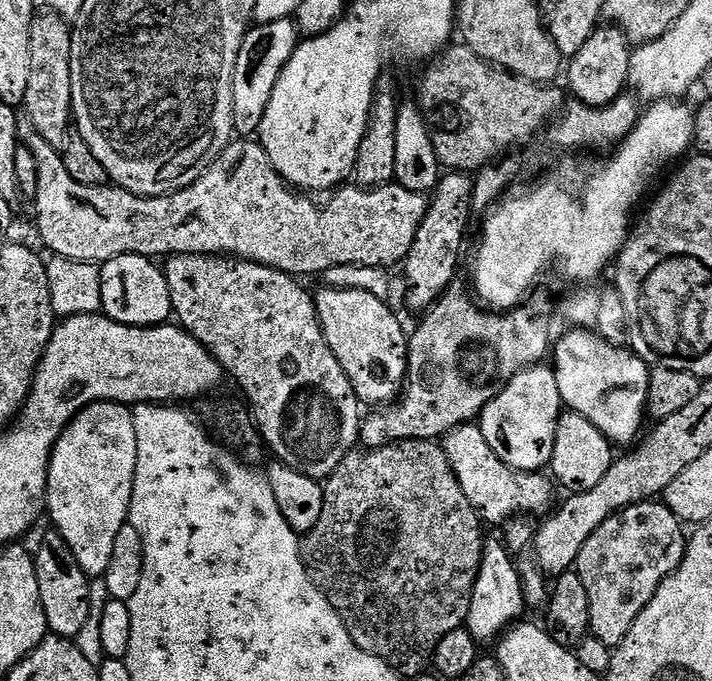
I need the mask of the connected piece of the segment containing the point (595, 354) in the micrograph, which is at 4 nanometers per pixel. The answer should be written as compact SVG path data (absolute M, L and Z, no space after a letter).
M568 330L565 333L554 344L554 371L561 401L571 411L582 414L582 418L590 418L613 445L635 445L641 435L640 427L646 421L649 365L635 352L612 345L595 331Z

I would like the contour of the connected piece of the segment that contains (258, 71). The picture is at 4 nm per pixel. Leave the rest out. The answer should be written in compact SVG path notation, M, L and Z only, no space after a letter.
M291 19L249 27L238 50L238 62L234 62L232 131L237 137L252 138L259 133L262 118L266 118L266 106L270 106L270 94L274 94L274 86L278 86L278 78L297 43L298 33Z

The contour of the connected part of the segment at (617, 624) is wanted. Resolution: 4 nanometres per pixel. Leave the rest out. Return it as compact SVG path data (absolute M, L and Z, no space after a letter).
M649 502L614 513L586 538L574 570L582 578L582 586L586 586L586 598L590 598L588 627L598 642L615 650L626 638L630 626L634 626L634 618L646 610L658 586L678 570L686 543L683 530L682 521L667 504Z

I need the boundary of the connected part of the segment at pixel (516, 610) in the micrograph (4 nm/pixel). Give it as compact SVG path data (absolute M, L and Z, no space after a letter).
M489 539L484 545L484 557L478 566L478 578L474 582L474 590L470 598L470 614L466 627L470 635L476 639L477 645L491 645L499 641L509 627L521 619L526 612L524 602L524 581L521 569L512 565L513 553L503 543Z

